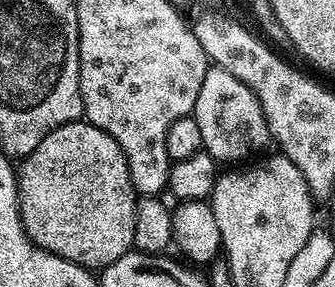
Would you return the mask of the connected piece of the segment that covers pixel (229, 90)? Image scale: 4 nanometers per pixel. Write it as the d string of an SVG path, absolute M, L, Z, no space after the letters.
M210 65L209 71L203 76L203 85L199 87L199 96L195 96L191 116L195 124L199 124L205 153L210 154L218 164L244 163L260 155L265 145L270 145L267 120L255 92L251 92L243 80L235 80L231 72L220 70L215 65Z

